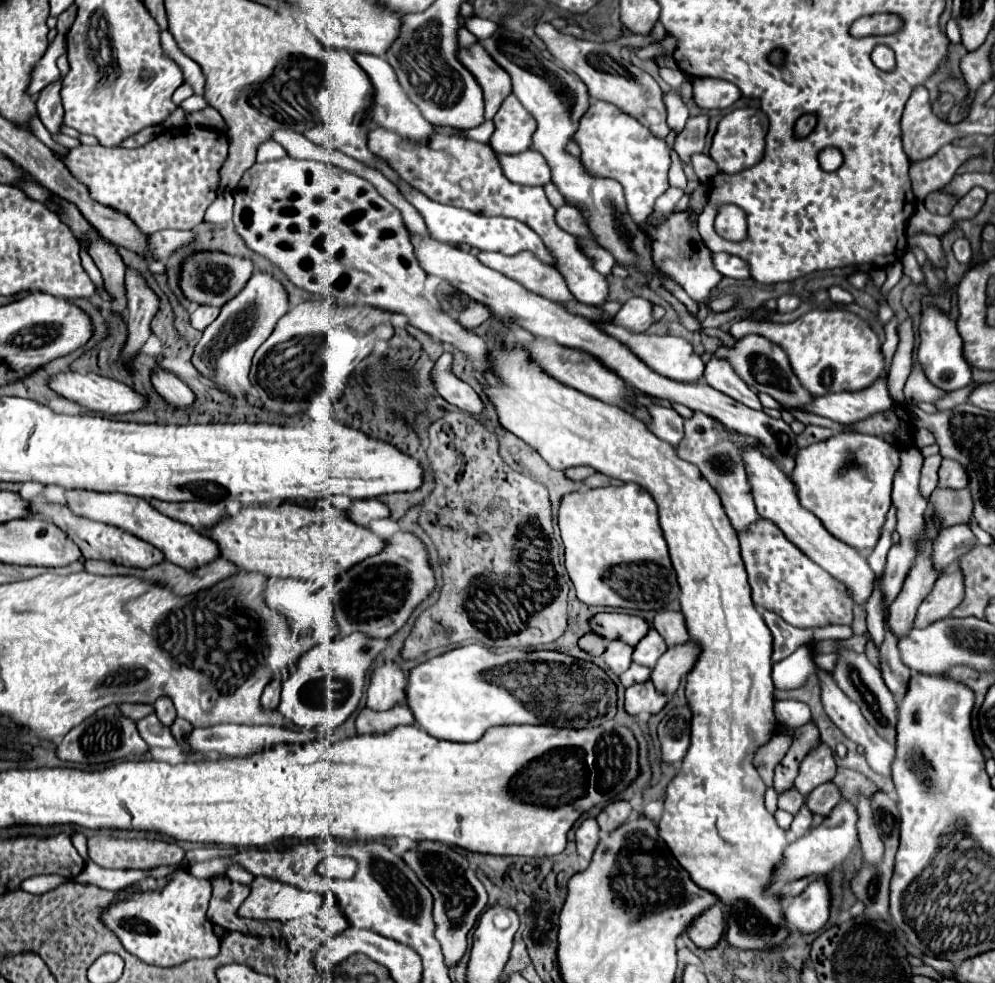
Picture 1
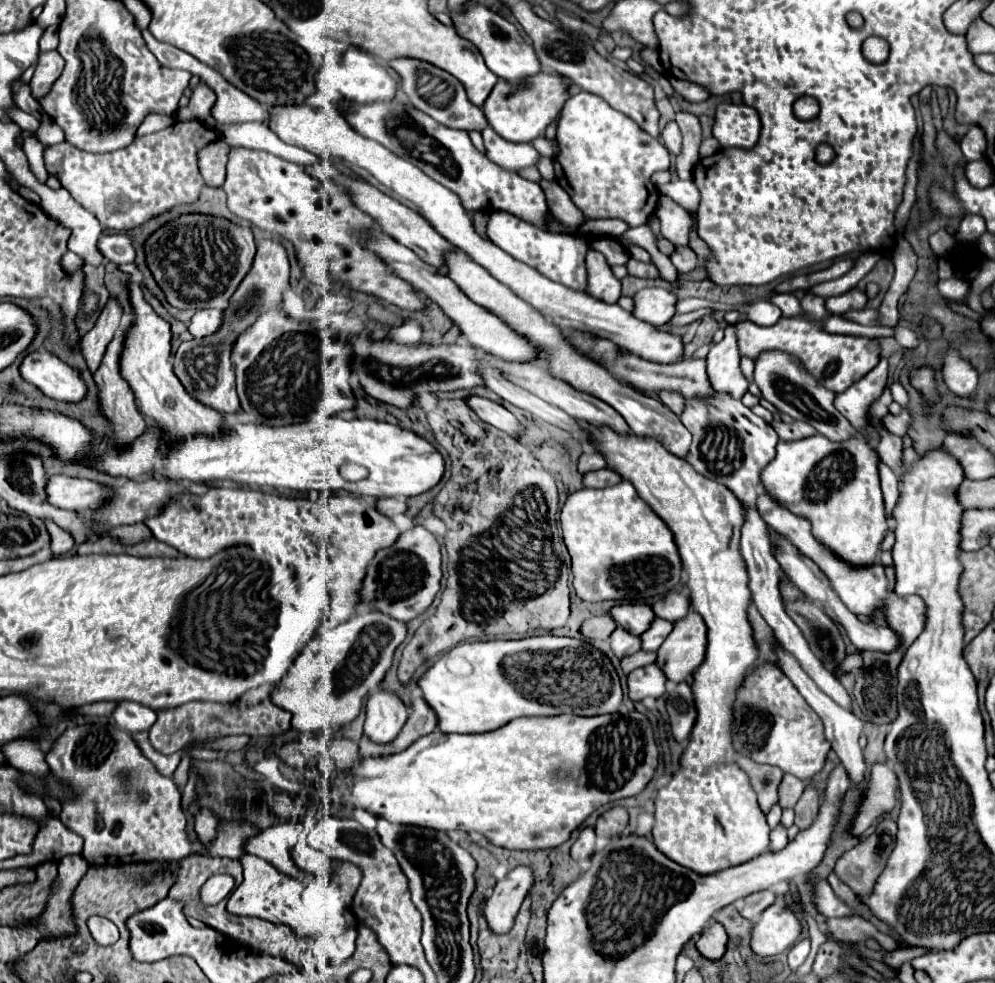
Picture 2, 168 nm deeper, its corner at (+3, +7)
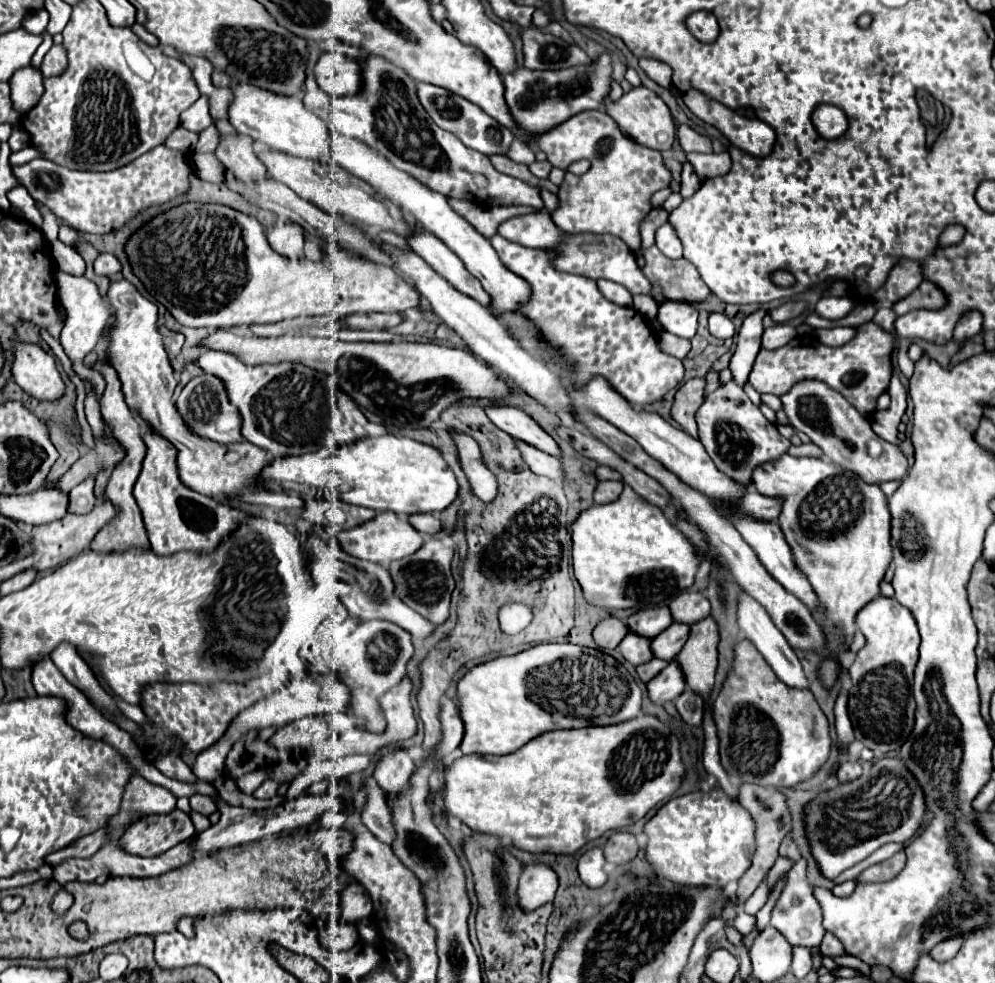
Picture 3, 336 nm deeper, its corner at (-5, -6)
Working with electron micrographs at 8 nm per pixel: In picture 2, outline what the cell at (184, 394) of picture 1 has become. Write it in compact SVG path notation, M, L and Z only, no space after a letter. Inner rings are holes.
M130 284L130 300L136 314L136 322L128 332L126 346L120 360L120 372L128 380L134 390L134 396L140 402L140 412L154 418L156 426L160 426L172 440L188 438L194 434L216 434L224 428L224 416L212 408L204 408L198 400L184 392L178 376L170 364L170 324L162 320L152 306L142 298L142 290L138 284Z

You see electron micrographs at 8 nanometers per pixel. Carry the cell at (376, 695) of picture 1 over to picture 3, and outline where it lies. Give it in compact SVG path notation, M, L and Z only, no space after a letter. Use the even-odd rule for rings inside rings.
M388 747L378 761L374 779L380 785L380 789L384 791L386 799L392 799L408 789L408 781L414 771L416 771L416 767L414 767L408 751Z

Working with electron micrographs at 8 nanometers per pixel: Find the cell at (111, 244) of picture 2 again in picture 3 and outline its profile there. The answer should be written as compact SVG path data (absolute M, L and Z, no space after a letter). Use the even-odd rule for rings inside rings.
M100 253L94 261L94 269L98 275L112 275L112 273L118 273L120 271L120 263L114 255L110 253Z

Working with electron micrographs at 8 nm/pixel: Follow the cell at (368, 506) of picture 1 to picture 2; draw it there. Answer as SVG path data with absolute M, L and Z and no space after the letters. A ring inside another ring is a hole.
M380 498L376 500L376 510L384 512L384 516L394 516L394 514L402 514L406 510L406 502L400 498Z

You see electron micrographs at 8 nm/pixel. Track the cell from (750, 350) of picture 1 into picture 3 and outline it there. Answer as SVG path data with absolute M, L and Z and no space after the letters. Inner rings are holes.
M800 381L790 389L790 393L780 397L784 403L784 411L790 417L796 431L806 433L814 445L818 445L824 455L840 465L842 469L848 469L850 473L856 473L860 479L864 479L870 485L880 485L884 481L902 481L908 473L908 461L902 455L902 451L880 439L884 451L878 459L870 457L866 451L866 443L870 439L878 439L878 435L872 431L870 421L860 415L840 393L836 393L832 387L820 383L820 381Z

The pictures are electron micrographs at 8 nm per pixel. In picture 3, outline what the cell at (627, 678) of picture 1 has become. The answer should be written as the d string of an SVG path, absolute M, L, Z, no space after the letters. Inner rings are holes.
M652 659L652 661L648 661L648 663L644 663L644 665L640 665L636 671L638 671L638 677L644 681L644 683L648 683L650 679L654 679L664 667L666 667L668 663L666 661L662 661L662 659Z

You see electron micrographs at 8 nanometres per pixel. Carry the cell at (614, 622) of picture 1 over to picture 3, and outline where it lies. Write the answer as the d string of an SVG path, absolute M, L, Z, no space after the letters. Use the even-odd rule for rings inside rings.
M652 607L642 609L628 617L628 627L632 633L640 633L644 637L654 639L658 633L662 633L666 627L670 627L672 615L668 613L668 607Z

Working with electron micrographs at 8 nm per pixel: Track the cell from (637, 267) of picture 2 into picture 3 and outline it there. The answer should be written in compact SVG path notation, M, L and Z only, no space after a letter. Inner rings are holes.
M656 245L644 249L642 253L646 259L646 267L642 269L642 273L652 283L658 283L668 299L688 303L700 303L708 299L710 289L704 285L690 261L668 259L660 253L660 249L656 249Z

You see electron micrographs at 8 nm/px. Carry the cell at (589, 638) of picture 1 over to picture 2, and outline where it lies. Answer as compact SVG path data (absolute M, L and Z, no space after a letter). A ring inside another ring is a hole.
M606 614L606 616L596 616L596 618L590 618L582 624L580 632L586 636L586 638L592 638L592 640L606 640L612 630L616 628L614 620Z

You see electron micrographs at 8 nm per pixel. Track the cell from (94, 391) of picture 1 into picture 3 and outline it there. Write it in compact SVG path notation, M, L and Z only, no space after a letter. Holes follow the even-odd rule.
M16 341L12 379L36 399L58 399L64 391L54 357L32 343Z

